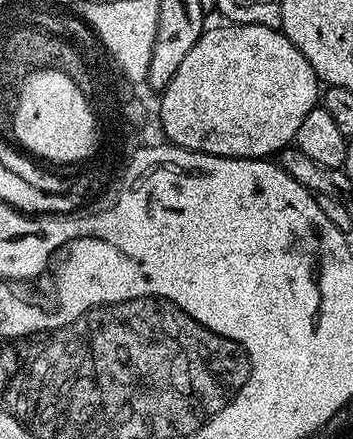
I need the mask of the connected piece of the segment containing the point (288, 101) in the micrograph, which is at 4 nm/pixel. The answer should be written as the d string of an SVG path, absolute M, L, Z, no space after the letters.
M236 24L223 25L225 27L210 26L191 45L191 53L183 57L183 62L179 64L179 69L175 69L175 77L165 86L164 91L160 92L161 99L161 131L166 135L168 142L174 147L182 147L188 151L198 151L208 155L218 155L228 159L269 159L285 150L296 140L299 133L299 125L303 125L303 117L311 113L311 109L319 103L319 80L311 69L307 57L294 45L285 32L276 27L264 27L257 24Z

